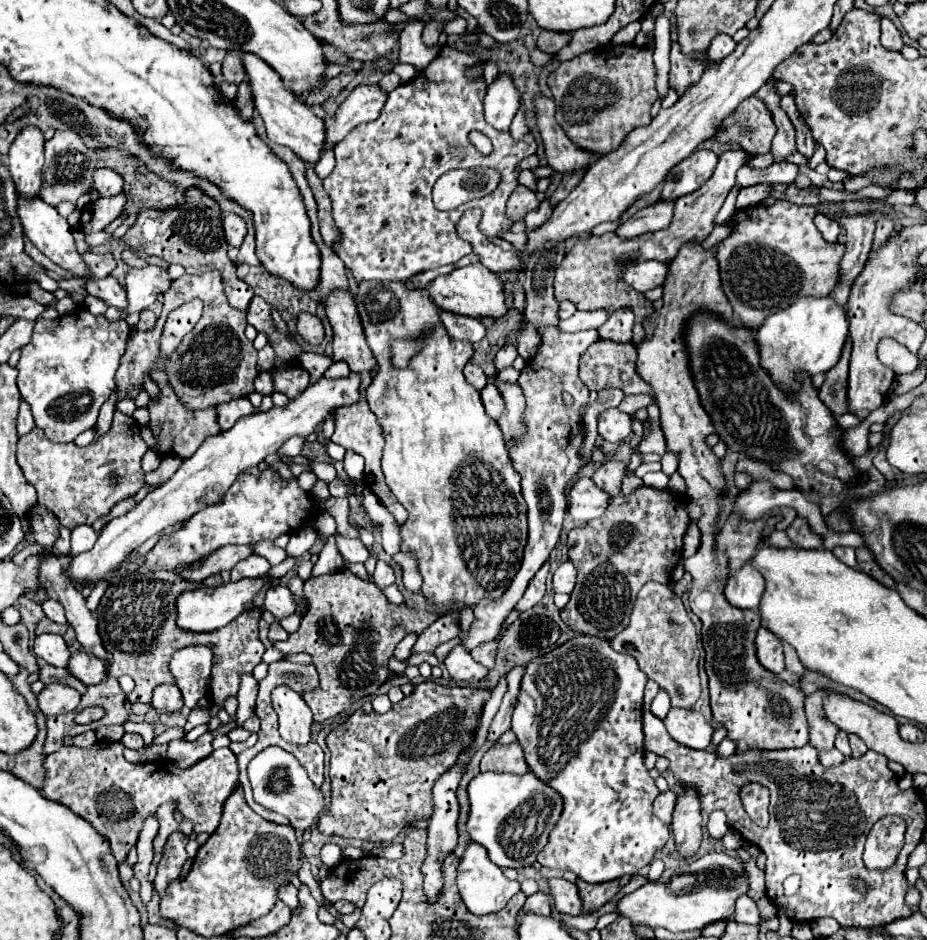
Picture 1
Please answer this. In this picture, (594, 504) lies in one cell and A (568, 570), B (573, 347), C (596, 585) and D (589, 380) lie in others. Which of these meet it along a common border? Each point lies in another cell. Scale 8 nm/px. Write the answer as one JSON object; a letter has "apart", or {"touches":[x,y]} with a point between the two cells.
{"A":"apart","B":{"touches":[567,498]},"C":{"touches":[595,517]},"D":"apart"}

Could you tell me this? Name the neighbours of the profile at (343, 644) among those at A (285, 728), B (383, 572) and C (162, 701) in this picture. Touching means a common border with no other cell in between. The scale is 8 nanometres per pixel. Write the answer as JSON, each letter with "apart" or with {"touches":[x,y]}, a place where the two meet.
{"A":{"touches":[309,708]},"B":{"touches":[377,586]},"C":"apart"}

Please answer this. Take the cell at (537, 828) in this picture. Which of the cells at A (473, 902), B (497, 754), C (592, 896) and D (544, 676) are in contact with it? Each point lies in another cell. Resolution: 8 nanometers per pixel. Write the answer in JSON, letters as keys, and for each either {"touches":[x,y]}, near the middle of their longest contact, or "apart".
{"A":{"touches":[487,854]},"B":{"touches":[505,772]},"C":"apart","D":{"touches":[560,812]}}

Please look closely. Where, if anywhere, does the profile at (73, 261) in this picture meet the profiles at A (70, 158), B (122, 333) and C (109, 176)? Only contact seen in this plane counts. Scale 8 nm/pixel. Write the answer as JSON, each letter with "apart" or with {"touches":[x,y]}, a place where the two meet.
{"A":{"touches":[46,202]},"B":"apart","C":"apart"}

